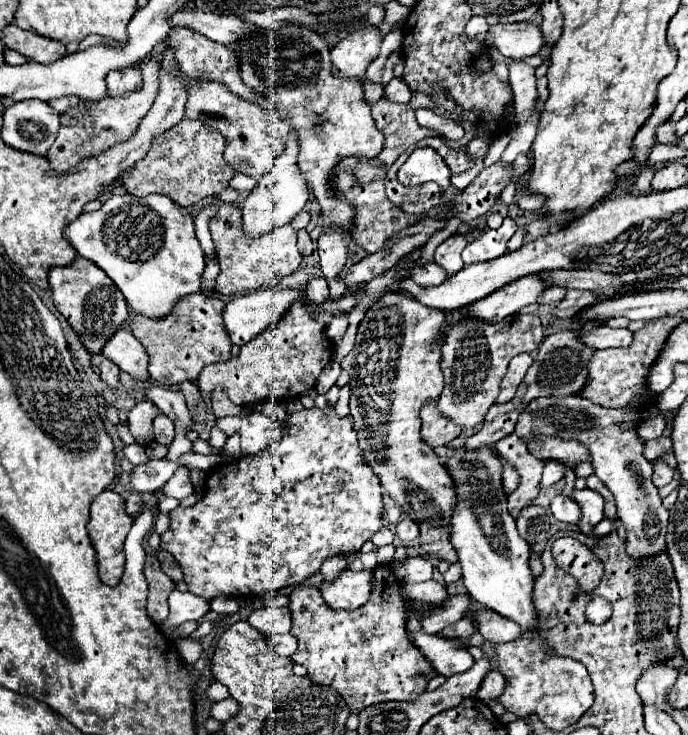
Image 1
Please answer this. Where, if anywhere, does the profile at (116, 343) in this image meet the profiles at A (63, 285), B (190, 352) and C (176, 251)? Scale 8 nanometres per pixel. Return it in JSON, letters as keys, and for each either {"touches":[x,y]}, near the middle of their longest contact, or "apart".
{"A":{"touches":[112,336]},"B":{"touches":[144,349]},"C":"apart"}

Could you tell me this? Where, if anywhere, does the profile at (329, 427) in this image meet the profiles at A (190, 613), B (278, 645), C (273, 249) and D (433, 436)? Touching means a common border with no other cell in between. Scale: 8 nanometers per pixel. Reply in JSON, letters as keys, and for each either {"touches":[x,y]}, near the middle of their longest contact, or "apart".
{"A":{"touches":[198,595]},"B":"apart","C":"apart","D":"apart"}

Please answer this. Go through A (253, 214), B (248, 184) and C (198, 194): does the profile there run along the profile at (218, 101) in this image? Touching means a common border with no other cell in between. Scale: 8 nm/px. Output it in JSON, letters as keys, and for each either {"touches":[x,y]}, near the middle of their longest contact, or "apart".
{"A":{"touches":[276,156]},"B":{"touches":[247,175]},"C":{"touches":[220,133]}}

